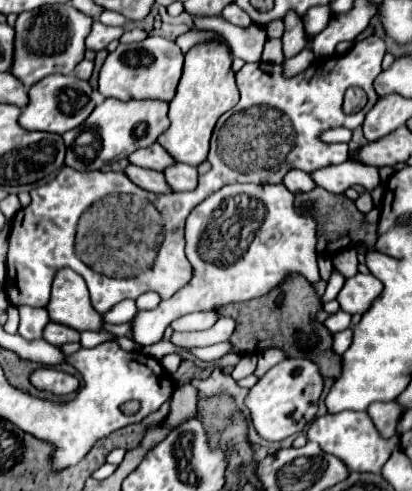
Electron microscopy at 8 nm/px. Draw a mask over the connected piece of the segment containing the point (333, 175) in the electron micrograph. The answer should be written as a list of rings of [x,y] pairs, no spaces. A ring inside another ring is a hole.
[[[345,161],[339,165],[327,165],[323,169],[317,169],[311,173],[311,179],[315,185],[327,189],[329,193],[343,193],[351,185],[361,185],[367,191],[373,191],[381,185],[377,167],[361,165],[355,161]]]

